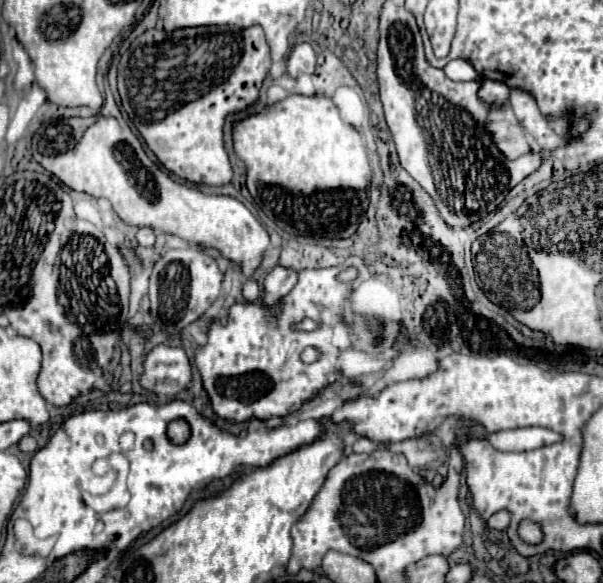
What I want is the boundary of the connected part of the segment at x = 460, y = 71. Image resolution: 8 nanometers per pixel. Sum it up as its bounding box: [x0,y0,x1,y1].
[445,59,477,81]

